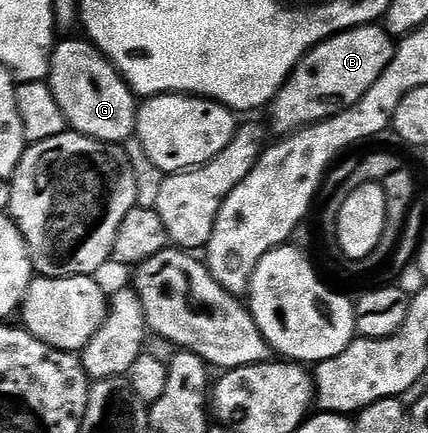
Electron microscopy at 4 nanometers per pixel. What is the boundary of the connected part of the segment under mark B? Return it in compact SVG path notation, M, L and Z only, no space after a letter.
M380 25L352 27L324 40L300 60L288 80L280 86L280 92L270 104L271 130L280 137L291 135L301 127L320 123L323 119L334 117L339 111L350 109L362 101L362 97L366 97L366 89L370 89L370 85L382 77L395 52L393 36Z

